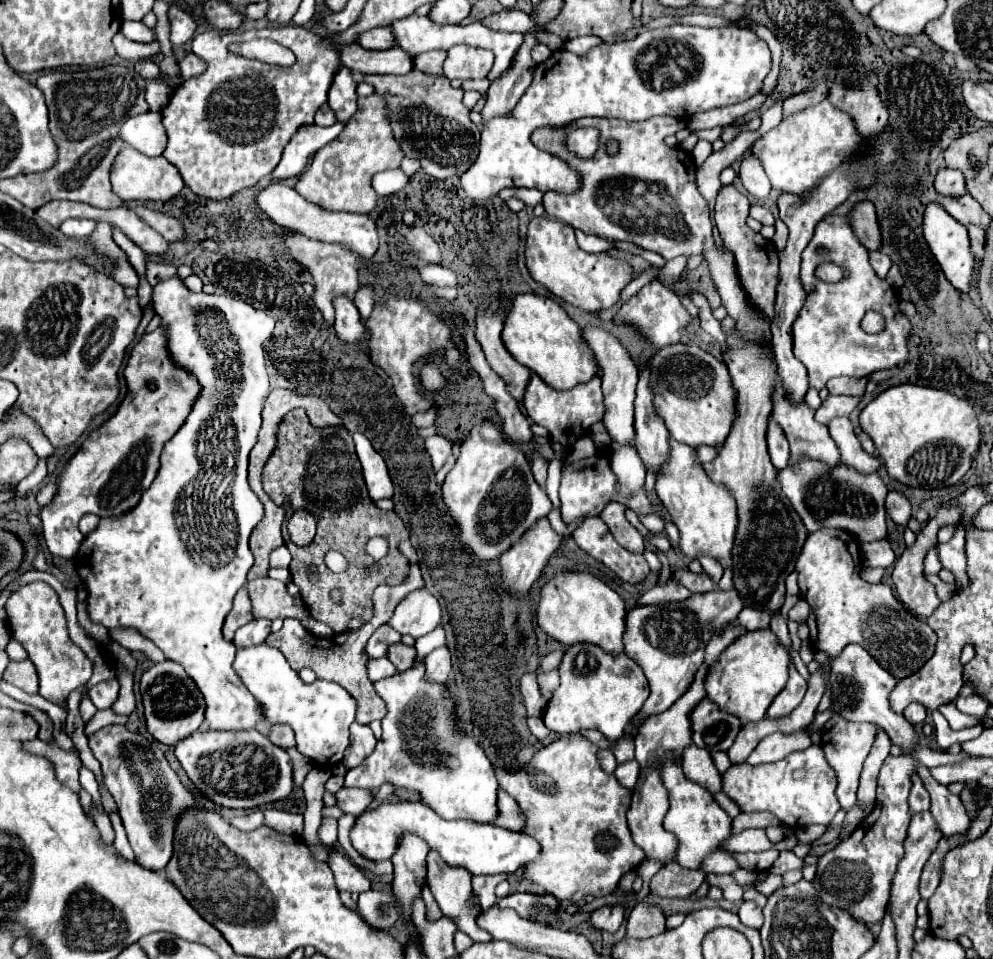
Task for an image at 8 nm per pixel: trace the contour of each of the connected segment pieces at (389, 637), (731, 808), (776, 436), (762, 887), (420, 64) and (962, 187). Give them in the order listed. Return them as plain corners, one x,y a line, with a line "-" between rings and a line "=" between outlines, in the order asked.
382,625
376,629
376,633
372,635
372,639
366,643
366,655
368,657
384,657
386,655
386,649
392,645
392,643
398,643
400,641
400,633
396,633
390,625
=
716,793
713,796
720,807
722,807
730,817
734,818
741,812
739,806
727,795
717,795
=
772,413
768,415
768,431
766,431
766,443
768,443
768,453
772,459
772,465
780,471
786,467
788,461
788,441
784,437
784,431
780,429
780,425
774,421
=
772,871
762,879
762,881
758,881
756,885
754,885
754,889
758,891
758,893
762,893
762,895
770,895
770,893
774,893
778,887
780,887
780,883
782,883
782,877
780,875
774,875
=
428,51
416,55
416,69
430,75
442,75
442,63
446,59
446,51
=
938,169
936,181
934,181
936,193
940,195
964,195
966,193
966,181
964,173
958,169

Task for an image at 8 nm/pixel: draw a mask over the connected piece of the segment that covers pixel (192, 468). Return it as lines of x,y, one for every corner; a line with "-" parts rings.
170,277
160,281
154,291
152,291
152,309
154,313
160,317
160,327
166,329
166,351
170,361
186,371
188,375
192,375
198,385
200,385
200,393
192,405
192,411
188,413
184,425
178,429
178,433
164,445
162,453
160,453
160,469
156,473
156,479
152,481
152,485
142,493
140,503
126,511
124,515
118,517
104,517
100,519
98,527
84,537
78,553
72,557
74,567
78,577
82,579
88,597
86,597
86,611
92,623
100,623
108,629
120,629
120,627
132,627
136,629
140,635
144,635
146,639
150,639
156,647
162,649
162,653
166,655
166,659
178,663
184,667
184,671
192,677
192,681
196,683
196,687
200,689
200,693
204,695
206,701
206,725
210,729
216,731
242,731
242,729
256,729
262,721
264,721
264,709
260,707
260,703
256,701
256,697
240,683
240,679
236,677
236,673
232,673
232,661
236,655
236,647
232,643
228,643
222,637
222,623
224,617
228,615
228,609
232,609
232,599
236,595
236,591
246,583
246,573
252,567
252,553
248,549
248,537
252,533
252,529
256,527
256,523
262,519
264,509
258,501
258,497
252,493
252,489
248,487
248,453
256,443
256,435
260,429
260,413
262,413
262,403
264,397
270,393
270,385
268,385
268,375
266,375
266,365
264,365
264,341
270,339
272,331
274,331
274,319
268,317
262,309
256,309
252,305
248,305
246,301
238,299
238,297
228,297
228,295
206,295
206,293
192,293
184,287
182,279
178,277

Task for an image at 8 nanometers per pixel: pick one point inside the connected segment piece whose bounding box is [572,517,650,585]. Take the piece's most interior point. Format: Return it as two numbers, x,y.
593,536

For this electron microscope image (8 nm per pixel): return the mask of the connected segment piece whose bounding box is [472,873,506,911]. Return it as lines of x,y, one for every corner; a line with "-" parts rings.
498,873
498,875
480,875
480,877
472,877
472,889
478,897
478,903
482,907
482,911
490,909
492,905
496,905
496,895
494,889
500,881
504,881
506,875

